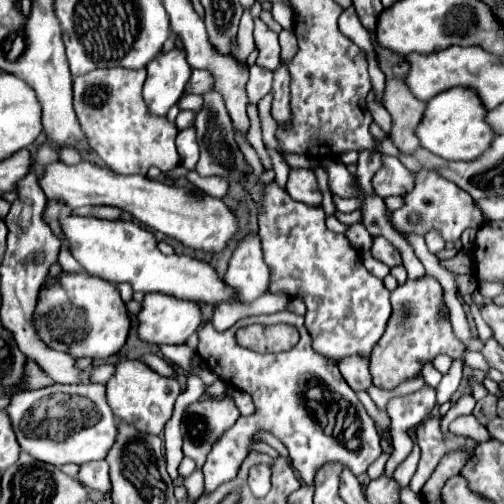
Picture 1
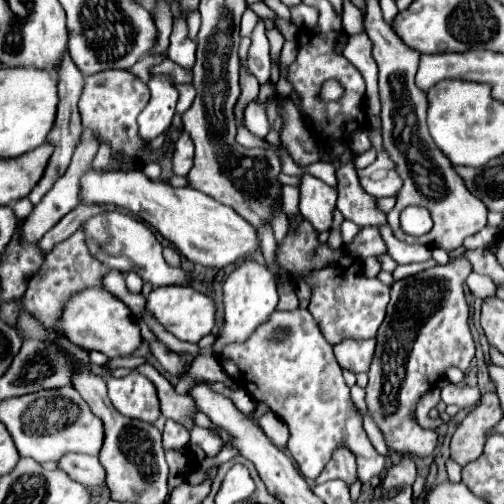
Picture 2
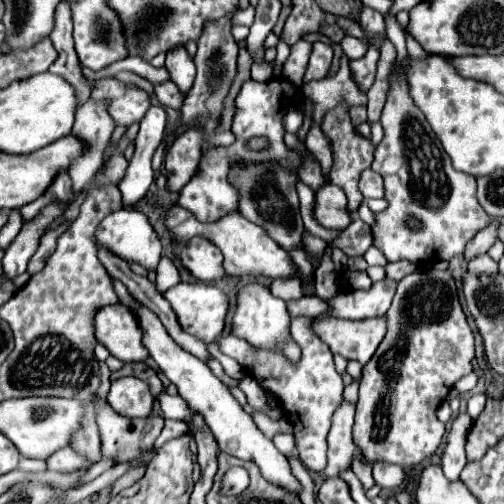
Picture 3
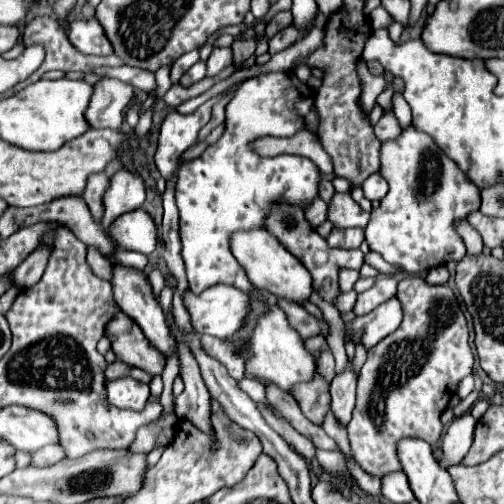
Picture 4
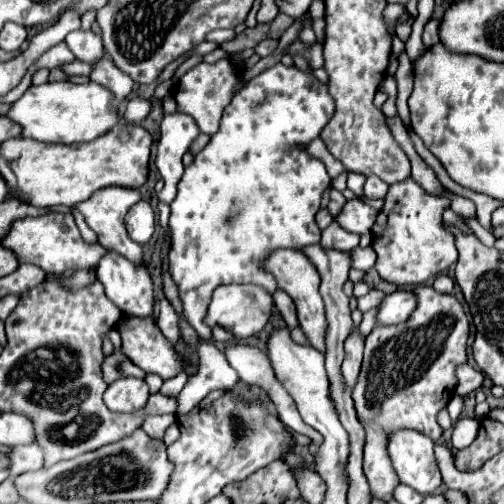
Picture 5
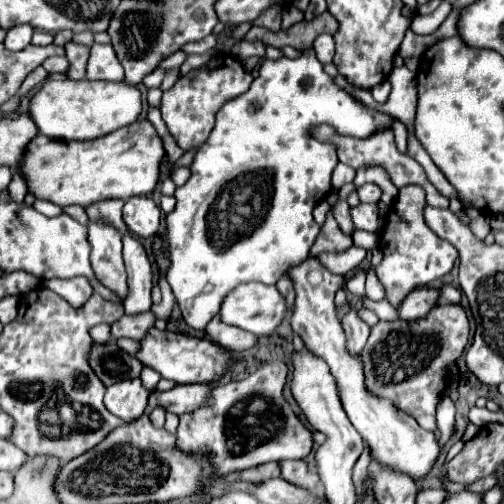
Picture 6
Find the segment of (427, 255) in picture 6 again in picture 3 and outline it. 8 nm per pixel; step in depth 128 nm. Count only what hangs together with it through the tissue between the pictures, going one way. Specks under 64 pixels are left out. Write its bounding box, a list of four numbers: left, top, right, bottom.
[372,70,490,266]

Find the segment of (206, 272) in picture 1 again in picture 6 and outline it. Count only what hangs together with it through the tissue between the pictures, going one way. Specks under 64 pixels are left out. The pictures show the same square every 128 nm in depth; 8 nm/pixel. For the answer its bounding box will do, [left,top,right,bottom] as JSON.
[124,196,160,238]

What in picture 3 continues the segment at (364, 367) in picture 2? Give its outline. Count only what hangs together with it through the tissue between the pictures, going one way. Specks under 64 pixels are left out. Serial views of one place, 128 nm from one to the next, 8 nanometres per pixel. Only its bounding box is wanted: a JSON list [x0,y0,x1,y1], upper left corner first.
[312,316,386,364]

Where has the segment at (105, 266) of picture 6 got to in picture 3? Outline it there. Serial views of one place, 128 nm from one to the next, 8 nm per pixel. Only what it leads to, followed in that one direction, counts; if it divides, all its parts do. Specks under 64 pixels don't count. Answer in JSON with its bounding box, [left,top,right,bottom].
[134,304,300,494]

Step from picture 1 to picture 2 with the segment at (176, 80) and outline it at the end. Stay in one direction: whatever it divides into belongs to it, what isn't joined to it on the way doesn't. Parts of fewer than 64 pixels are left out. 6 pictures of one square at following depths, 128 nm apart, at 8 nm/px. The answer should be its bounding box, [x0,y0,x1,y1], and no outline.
[138,76,178,142]

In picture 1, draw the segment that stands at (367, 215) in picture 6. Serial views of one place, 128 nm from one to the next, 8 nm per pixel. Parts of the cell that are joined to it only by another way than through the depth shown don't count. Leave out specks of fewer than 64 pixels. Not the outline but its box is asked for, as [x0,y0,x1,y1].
[286,170,322,206]

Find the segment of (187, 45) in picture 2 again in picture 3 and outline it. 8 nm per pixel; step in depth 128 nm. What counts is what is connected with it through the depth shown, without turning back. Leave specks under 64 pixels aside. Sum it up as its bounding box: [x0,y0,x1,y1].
[166,46,196,92]

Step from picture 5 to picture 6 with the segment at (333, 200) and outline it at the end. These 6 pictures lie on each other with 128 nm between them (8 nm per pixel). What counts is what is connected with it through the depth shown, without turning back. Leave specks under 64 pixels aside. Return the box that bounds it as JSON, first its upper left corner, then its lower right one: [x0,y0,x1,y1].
[334,200,354,236]

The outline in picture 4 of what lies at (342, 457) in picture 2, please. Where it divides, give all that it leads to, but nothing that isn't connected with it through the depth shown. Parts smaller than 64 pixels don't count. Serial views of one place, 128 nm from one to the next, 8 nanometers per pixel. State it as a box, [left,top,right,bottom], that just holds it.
[330,360,356,424]

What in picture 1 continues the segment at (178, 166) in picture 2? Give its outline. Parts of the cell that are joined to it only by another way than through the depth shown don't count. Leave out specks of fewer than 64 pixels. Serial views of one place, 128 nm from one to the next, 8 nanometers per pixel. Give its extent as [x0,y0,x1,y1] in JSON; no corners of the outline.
[176,128,198,170]

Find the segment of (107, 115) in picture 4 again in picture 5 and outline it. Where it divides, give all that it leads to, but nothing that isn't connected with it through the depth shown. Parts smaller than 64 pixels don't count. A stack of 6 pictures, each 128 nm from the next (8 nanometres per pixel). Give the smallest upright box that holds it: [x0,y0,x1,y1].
[90,54,134,102]

